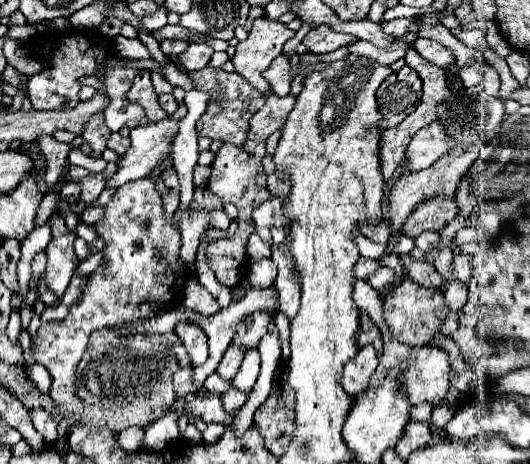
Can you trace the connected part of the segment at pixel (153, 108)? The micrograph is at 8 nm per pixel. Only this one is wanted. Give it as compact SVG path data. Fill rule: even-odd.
M141 71L135 75L133 87L129 91L129 101L141 105L151 123L167 117L167 113L161 109L161 105L157 101L157 93L155 93L153 83L151 83L151 71Z

